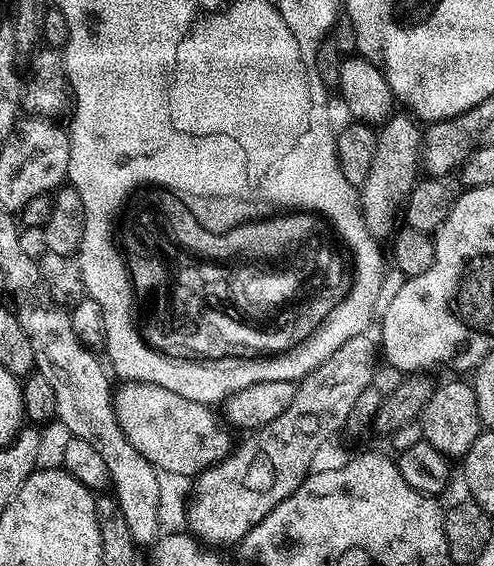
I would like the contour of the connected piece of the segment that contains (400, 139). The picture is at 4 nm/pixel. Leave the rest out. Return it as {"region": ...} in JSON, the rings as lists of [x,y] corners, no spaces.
{"region":[[[393,115],[379,126],[374,147],[374,163],[370,163],[370,175],[360,189],[360,210],[370,235],[377,239],[391,238],[397,228],[398,218],[408,202],[410,191],[418,180],[418,166],[422,157],[418,150],[422,145],[422,129],[411,116]]]}

